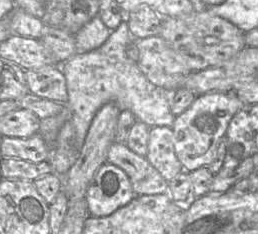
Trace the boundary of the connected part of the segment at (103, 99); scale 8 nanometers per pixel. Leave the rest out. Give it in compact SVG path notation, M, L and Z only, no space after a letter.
M122 20L100 47L85 53L76 53L60 65L66 78L68 92L68 100L61 104L71 111L78 157L96 113L106 103L114 103L121 111L132 112L137 121L149 127L173 126L176 116L171 110L172 92L150 82L138 62L127 56L126 47L132 41L127 21Z

